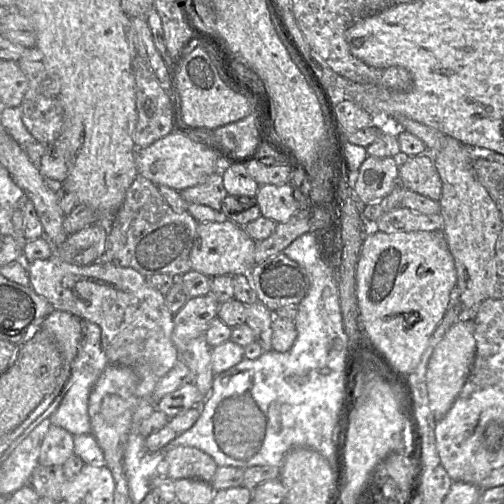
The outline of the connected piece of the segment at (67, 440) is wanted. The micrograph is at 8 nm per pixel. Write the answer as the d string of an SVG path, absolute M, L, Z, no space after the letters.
M51 424L41 444L38 464L62 466L74 454L73 436L65 429Z

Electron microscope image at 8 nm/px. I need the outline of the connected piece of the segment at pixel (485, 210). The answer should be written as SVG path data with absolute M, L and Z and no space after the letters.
M447 135L445 148L430 153L442 182L439 214L444 220L443 234L456 267L461 319L473 321L479 306L490 298L499 277L495 255L496 243L503 226L499 209L473 172L474 158L482 156L482 149L484 148L465 145Z

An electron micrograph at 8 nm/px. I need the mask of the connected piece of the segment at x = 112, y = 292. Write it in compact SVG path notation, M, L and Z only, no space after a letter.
M55 256L28 263L30 287L46 299L57 311L69 312L80 319L96 323L101 328L101 346L108 364L132 367L138 376L136 395L150 399L159 379L180 359L179 350L172 341L174 315L168 310L165 295L154 289L147 278L132 268L98 261L87 266L69 264Z

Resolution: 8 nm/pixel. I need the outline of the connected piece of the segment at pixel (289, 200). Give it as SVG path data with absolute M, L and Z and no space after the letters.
M289 183L260 185L255 199L260 207L261 216L271 219L277 224L287 222L296 212L301 210Z

